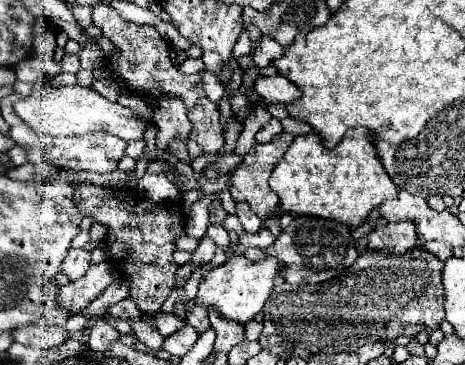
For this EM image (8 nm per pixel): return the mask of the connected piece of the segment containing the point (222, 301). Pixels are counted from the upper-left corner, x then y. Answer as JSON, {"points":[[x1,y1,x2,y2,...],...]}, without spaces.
{"points":[[232,256,222,266,212,268,204,276,204,280,198,286,196,304,204,304,208,308,216,306,222,318,230,318,244,324,252,320,258,312,262,312,262,306,274,288,274,278,282,272,282,268,284,266,276,258,264,258,258,262,252,262,246,256]]}

